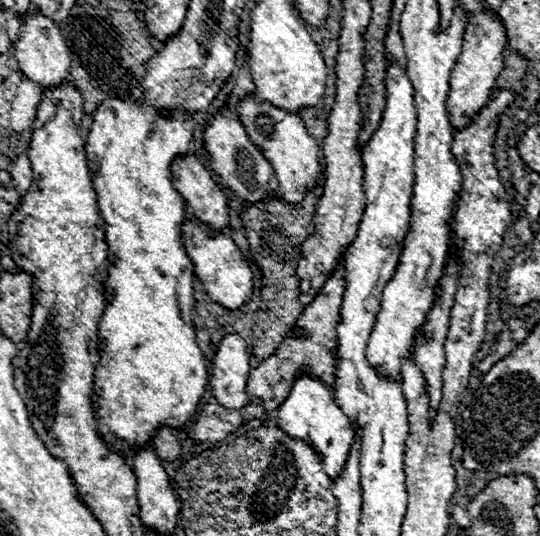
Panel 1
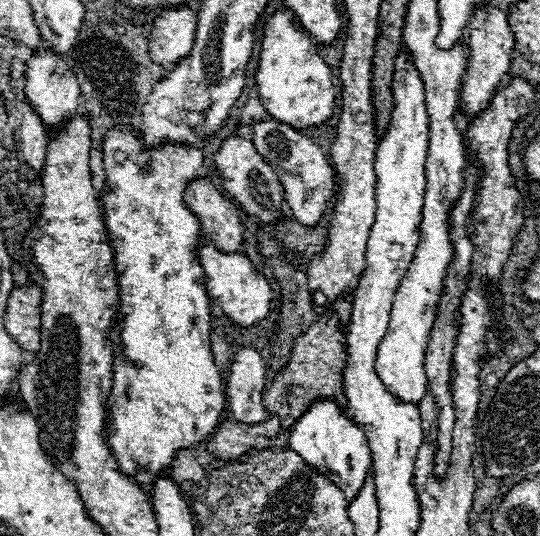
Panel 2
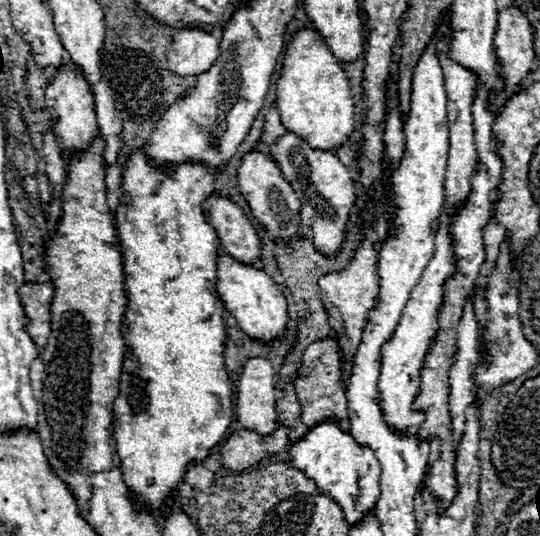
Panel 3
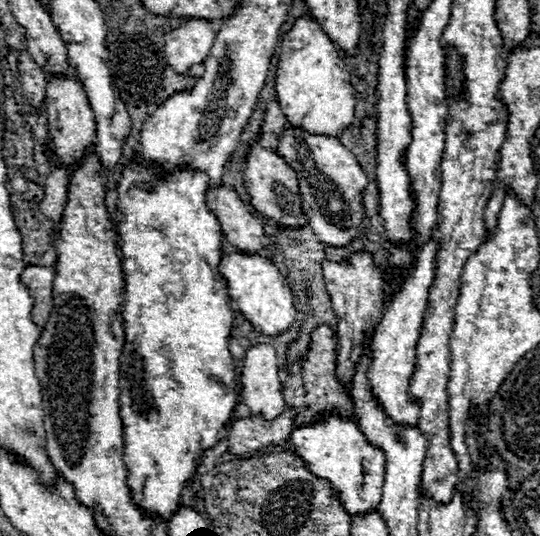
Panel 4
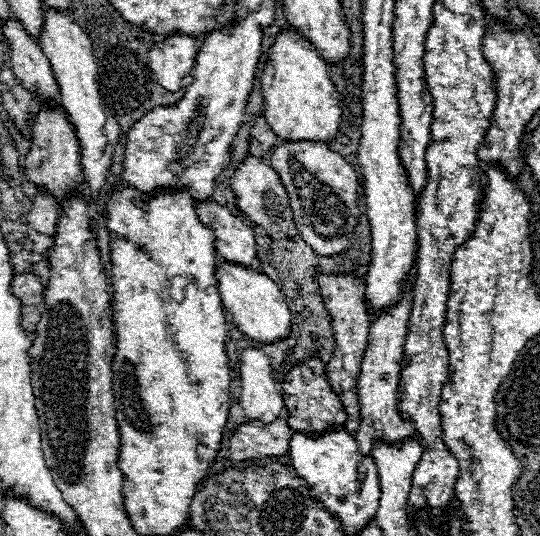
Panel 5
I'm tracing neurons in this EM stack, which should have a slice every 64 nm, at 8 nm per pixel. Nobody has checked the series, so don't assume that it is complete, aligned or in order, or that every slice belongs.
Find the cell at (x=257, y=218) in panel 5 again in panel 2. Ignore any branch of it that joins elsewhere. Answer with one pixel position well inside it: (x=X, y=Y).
(x=247, y=177)

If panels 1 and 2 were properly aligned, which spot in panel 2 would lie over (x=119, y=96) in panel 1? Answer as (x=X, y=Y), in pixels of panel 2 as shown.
(x=126, y=110)

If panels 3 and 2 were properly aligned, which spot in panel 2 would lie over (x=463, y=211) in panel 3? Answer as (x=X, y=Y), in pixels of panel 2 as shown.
(x=449, y=197)

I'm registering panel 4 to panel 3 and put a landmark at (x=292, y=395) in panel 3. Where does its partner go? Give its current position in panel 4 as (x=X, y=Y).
(x=293, y=375)

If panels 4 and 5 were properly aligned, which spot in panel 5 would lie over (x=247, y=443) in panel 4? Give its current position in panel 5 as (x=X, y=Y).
(x=242, y=446)

